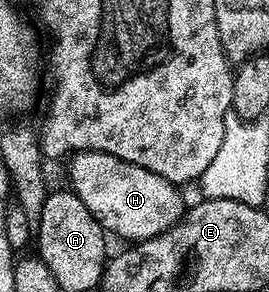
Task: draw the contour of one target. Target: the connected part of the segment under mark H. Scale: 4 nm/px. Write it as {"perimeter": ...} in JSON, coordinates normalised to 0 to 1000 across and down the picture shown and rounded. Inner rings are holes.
{"perimeter":[[[286,521],[260,538],[260,654],[316,692],[316,709],[346,747],[401,798],[431,795],[457,829],[561,822],[632,788],[680,747],[688,695],[654,634],[636,630],[599,596],[539,582],[494,555],[465,555],[420,527],[387,521]]]}

